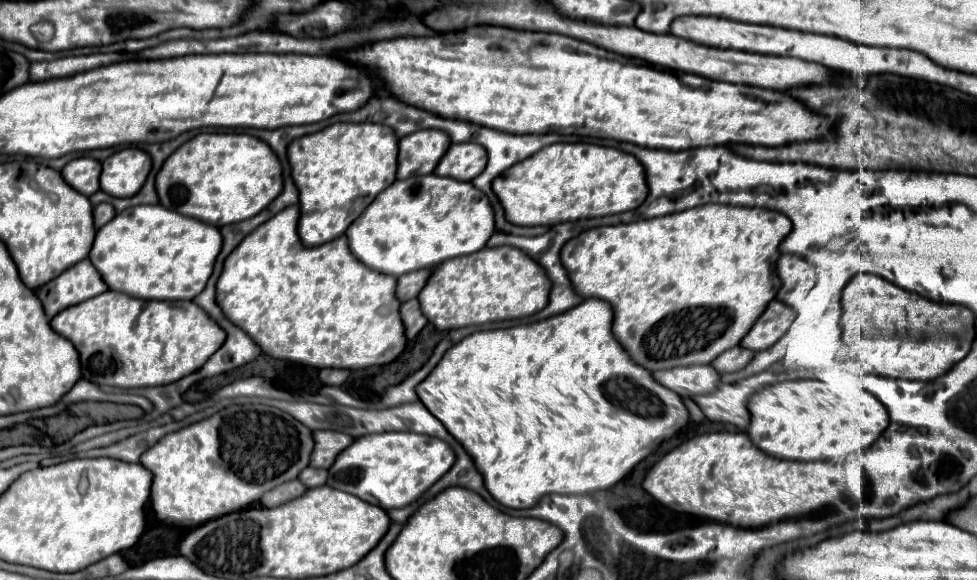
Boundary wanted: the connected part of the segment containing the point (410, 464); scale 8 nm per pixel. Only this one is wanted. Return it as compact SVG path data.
M413 432L366 434L354 440L336 456L328 470L328 486L358 496L360 500L384 510L402 508L422 496L454 464L450 446L432 436Z

